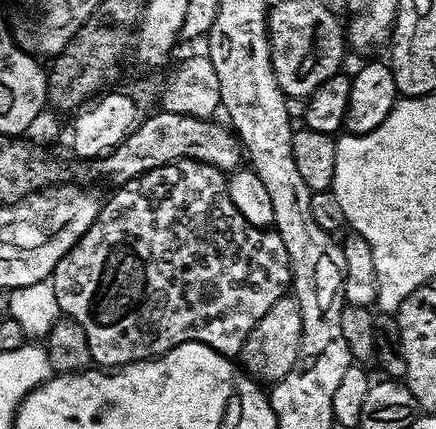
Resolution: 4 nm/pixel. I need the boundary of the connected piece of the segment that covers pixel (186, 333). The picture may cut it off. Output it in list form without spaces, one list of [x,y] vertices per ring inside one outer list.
[[[178,160],[175,164],[165,164],[156,170],[148,170],[140,174],[134,180],[129,180],[127,184],[113,189],[114,193],[111,194],[110,201],[107,204],[105,201],[99,207],[98,216],[92,222],[92,226],[88,226],[88,230],[76,242],[76,246],[72,246],[72,250],[64,254],[60,262],[56,262],[52,279],[61,315],[65,319],[74,320],[84,330],[84,338],[88,338],[91,361],[99,369],[113,370],[123,368],[126,364],[134,364],[137,360],[152,360],[155,356],[163,356],[168,350],[188,342],[206,344],[221,356],[237,357],[252,326],[256,326],[256,322],[260,322],[260,318],[268,314],[272,302],[287,295],[292,284],[290,259],[288,250],[284,250],[284,242],[280,234],[266,228],[258,228],[252,222],[248,222],[248,218],[244,218],[244,214],[236,210],[228,191],[227,177],[222,176],[225,176],[223,169],[199,160]]]

